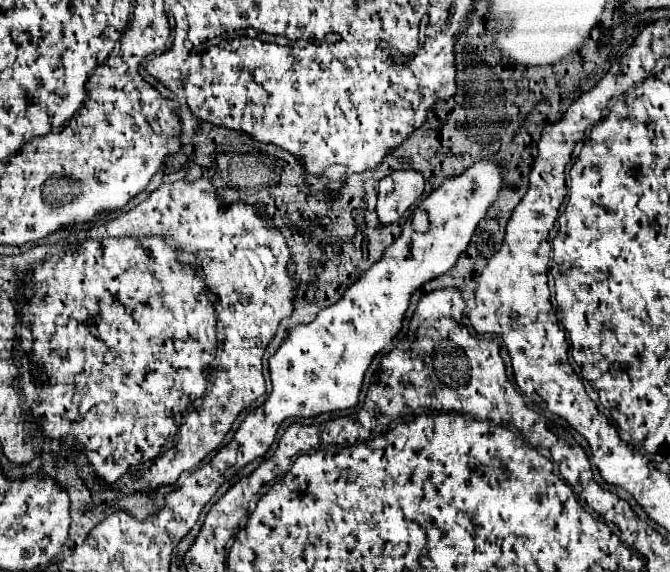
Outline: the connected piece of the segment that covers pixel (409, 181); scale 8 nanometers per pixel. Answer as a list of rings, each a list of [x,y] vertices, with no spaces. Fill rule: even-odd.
[[[394,170],[378,186],[378,218],[382,224],[398,222],[402,214],[420,198],[424,176],[416,170]]]

